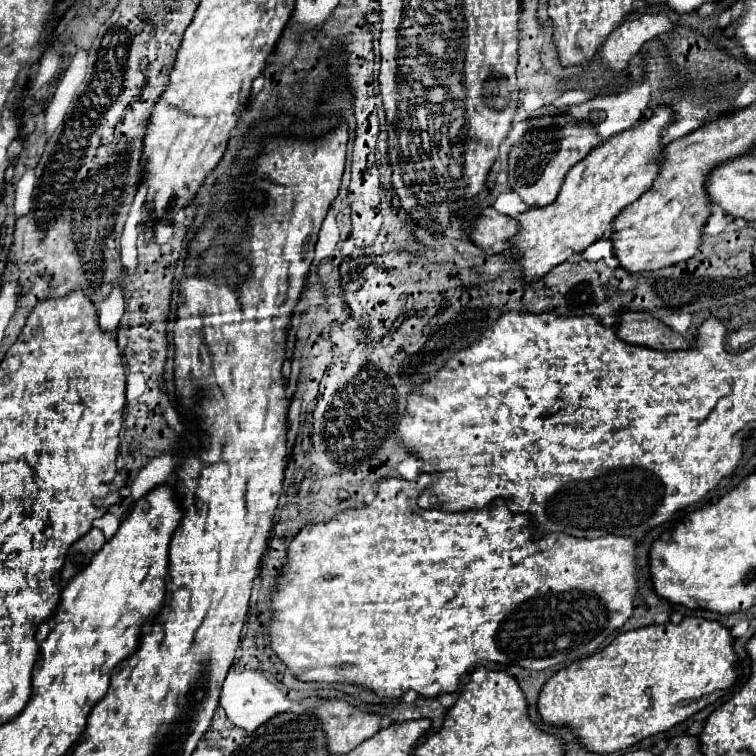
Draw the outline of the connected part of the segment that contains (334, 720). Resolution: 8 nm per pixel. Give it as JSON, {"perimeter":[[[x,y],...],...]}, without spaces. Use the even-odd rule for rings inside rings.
{"perimeter":[[[331,699],[323,705],[311,709],[323,723],[323,731],[327,733],[327,743],[331,753],[349,753],[365,739],[373,737],[383,723],[381,715],[361,711],[359,707]]]}

